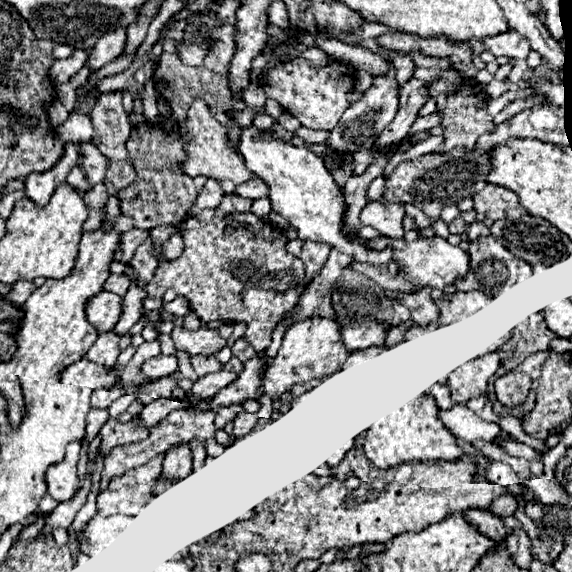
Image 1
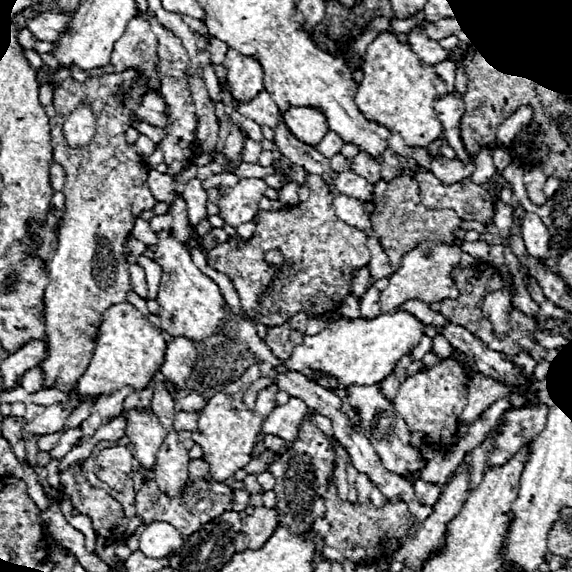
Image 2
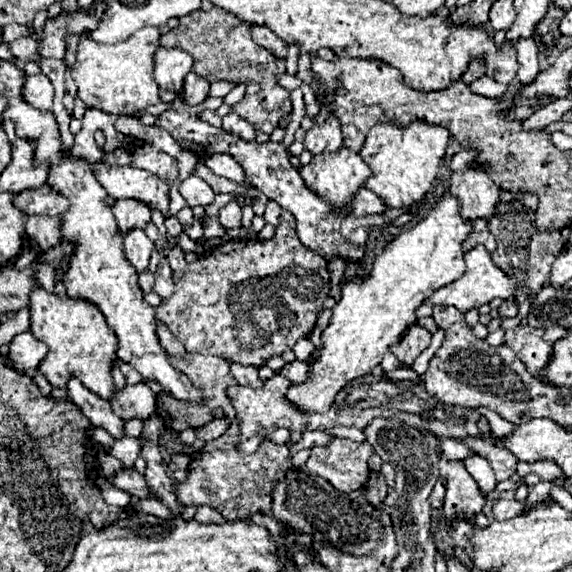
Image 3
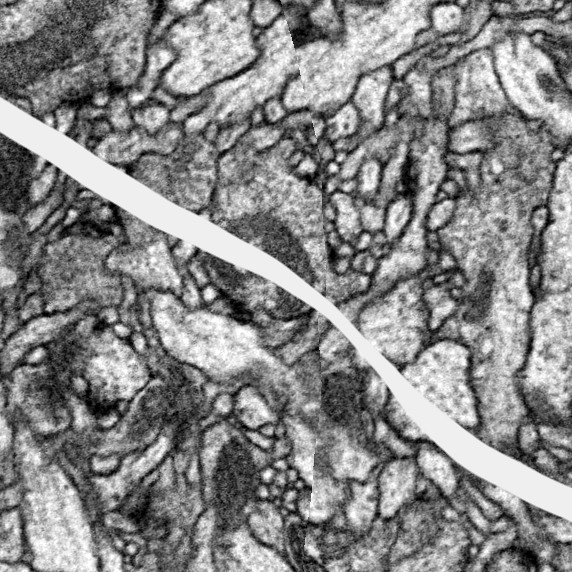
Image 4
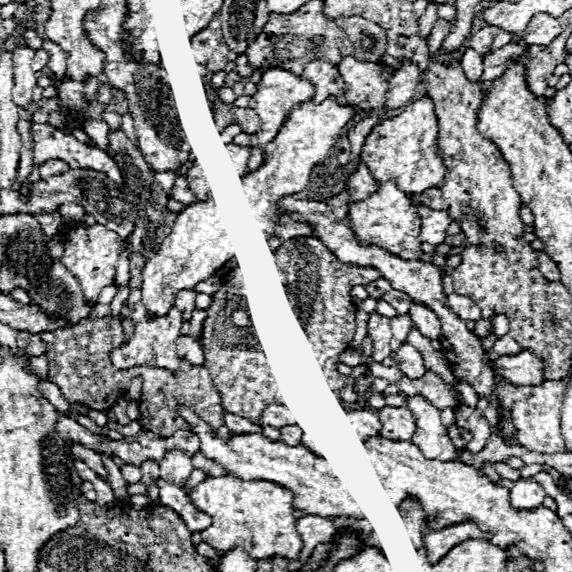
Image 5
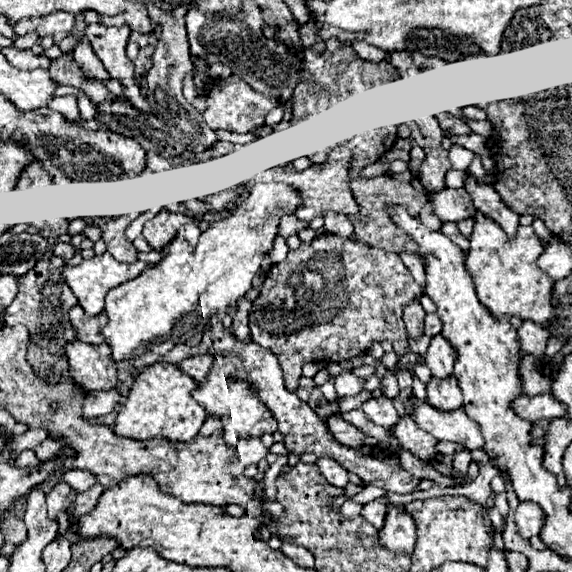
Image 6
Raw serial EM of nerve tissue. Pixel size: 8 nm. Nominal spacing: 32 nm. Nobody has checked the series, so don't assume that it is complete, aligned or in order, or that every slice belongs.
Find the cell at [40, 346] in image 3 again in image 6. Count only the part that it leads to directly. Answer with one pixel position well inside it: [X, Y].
[556, 261]

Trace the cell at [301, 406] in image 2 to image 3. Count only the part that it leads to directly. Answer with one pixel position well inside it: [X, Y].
[411, 345]

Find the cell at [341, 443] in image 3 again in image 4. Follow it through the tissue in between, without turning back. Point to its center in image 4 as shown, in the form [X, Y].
[115, 373]

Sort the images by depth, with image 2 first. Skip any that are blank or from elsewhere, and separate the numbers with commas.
2, 1, 4, 5, 6, 3

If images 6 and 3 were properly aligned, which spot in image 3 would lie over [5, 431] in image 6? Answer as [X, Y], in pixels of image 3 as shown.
[558, 129]

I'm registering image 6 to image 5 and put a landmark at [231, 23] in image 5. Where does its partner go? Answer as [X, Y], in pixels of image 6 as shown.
[21, 242]

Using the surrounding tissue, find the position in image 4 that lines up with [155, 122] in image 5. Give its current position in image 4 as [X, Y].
[220, 473]

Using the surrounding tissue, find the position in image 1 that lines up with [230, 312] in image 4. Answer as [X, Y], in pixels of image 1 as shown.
[285, 222]

